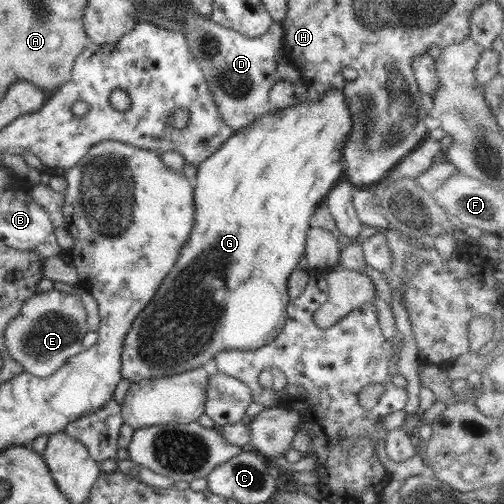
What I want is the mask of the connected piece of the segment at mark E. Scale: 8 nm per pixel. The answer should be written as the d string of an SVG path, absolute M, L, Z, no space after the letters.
M58 286L49 292L36 293L33 297L27 298L20 312L8 323L3 335L7 351L18 364L22 365L23 370L44 378L52 376L70 357L85 350L81 345L81 340L88 331L86 309L80 297L76 291Z

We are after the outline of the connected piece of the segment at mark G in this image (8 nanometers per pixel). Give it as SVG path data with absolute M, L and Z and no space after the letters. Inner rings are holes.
M331 88L324 96L316 100L309 100L305 98L299 104L294 106L287 106L280 108L270 114L260 116L252 121L252 124L243 128L242 131L234 131L232 137L228 138L222 147L209 158L202 161L196 170L196 186L194 186L194 226L190 231L186 244L180 250L178 262L174 264L174 270L162 280L160 290L154 294L152 300L146 305L146 308L136 317L132 323L130 330L127 332L123 340L122 354L121 354L121 378L129 380L134 383L146 378L164 378L165 376L172 376L173 374L180 374L181 372L188 372L198 367L210 367L213 363L215 354L227 350L226 346L222 346L219 338L222 336L222 316L224 316L224 308L218 306L218 302L214 300L214 282L222 280L222 282L240 282L250 278L262 278L276 288L276 292L282 296L282 304L288 306L288 302L292 299L287 292L288 278L292 272L297 269L298 262L305 251L305 242L307 239L307 230L310 228L310 218L315 215L315 210L320 204L324 203L325 196L329 193L334 186L344 179L343 175L343 161L342 150L348 142L348 135L352 130L352 119L348 105L346 102L345 94L339 88Z

